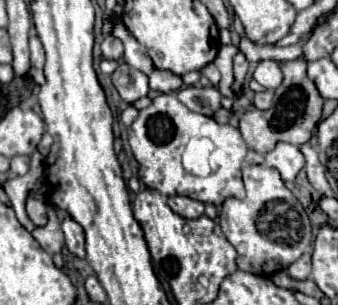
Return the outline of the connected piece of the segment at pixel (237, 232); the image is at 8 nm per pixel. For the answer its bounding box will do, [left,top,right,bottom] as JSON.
[219,165,311,276]

